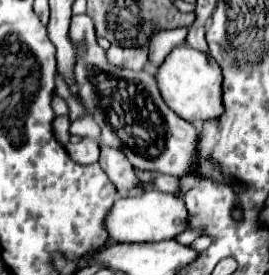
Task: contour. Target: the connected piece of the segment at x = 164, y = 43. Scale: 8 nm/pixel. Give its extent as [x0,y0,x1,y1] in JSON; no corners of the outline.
[148,29,186,67]

